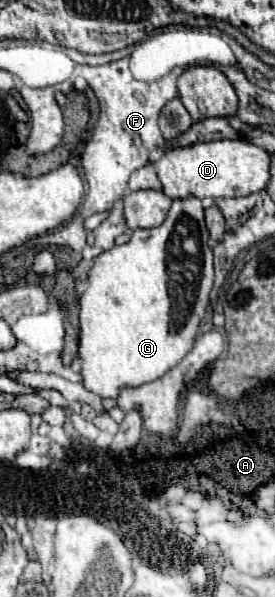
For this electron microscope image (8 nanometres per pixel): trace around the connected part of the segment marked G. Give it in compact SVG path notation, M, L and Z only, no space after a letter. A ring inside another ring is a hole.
M187 195L187 199L175 199L167 219L159 225L159 227L151 227L151 229L139 229L133 231L129 243L125 245L115 245L113 249L101 253L95 259L95 265L89 271L89 287L87 291L81 295L79 303L81 303L81 311L79 311L79 321L81 321L81 335L79 335L79 357L83 359L81 363L81 375L83 375L83 385L97 393L99 397L117 397L117 393L123 387L137 387L149 381L155 381L159 377L163 377L171 367L175 367L193 347L199 323L205 315L205 309L209 305L209 291L213 287L213 251L209 247L209 231L205 227L205 209L199 197L195 195Z

